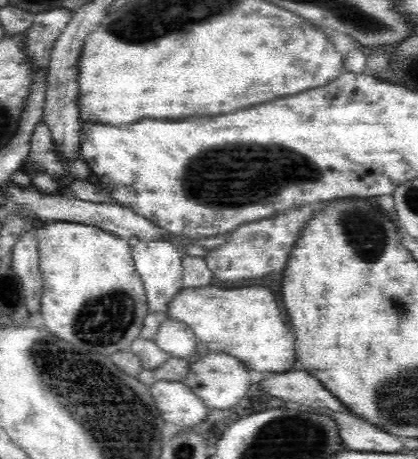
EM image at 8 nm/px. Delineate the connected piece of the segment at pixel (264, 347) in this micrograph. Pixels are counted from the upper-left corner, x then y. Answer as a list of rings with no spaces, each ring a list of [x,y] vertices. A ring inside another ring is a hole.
[[[253,285],[253,287],[237,287],[237,289],[217,289],[217,287],[205,286],[195,289],[184,289],[171,303],[165,315],[183,321],[194,332],[197,342],[202,342],[205,351],[224,352],[239,359],[245,369],[253,375],[276,374],[288,372],[295,365],[295,351],[293,341],[295,335],[289,327],[289,323],[283,319],[283,313],[279,311],[279,305],[275,301],[275,295],[265,285]]]

